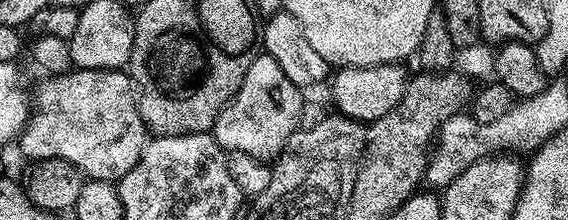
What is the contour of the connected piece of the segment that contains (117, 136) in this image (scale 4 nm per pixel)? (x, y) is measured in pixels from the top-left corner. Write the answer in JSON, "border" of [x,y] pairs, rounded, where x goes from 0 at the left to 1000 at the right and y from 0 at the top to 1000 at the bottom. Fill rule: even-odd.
{"border":[[[132,309],[129,323],[111,332],[107,345],[83,345],[83,368],[74,368],[67,386],[67,409],[56,432],[56,509],[48,527],[35,600],[35,645],[39,641],[39,695],[53,714],[55,736],[76,732],[77,723],[113,723],[127,741],[160,823],[213,823],[218,795],[232,768],[246,723],[261,636],[261,591],[250,550],[250,527],[243,500],[243,445],[239,436],[239,391],[227,327],[210,314],[141,314]]]}

